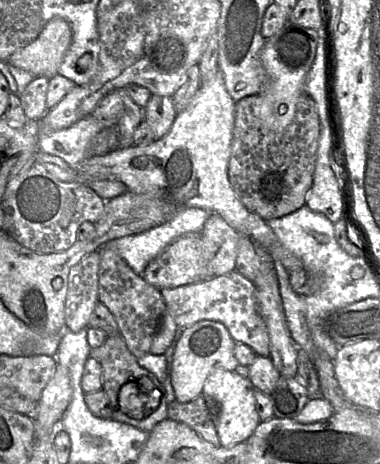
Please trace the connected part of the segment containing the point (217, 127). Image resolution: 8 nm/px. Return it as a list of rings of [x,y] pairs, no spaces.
[[[219,71],[214,80],[203,83],[190,104],[177,113],[172,127],[164,137],[148,145],[122,145],[100,156],[88,156],[75,168],[77,180],[115,179],[125,184],[127,189],[134,193],[155,197],[170,210],[195,207],[217,213],[239,235],[250,237],[265,249],[272,257],[272,261],[279,260],[288,272],[299,270],[303,268],[300,258],[281,245],[264,219],[242,204],[229,182],[228,166],[235,124],[235,104],[236,102],[226,90],[224,76]]]

